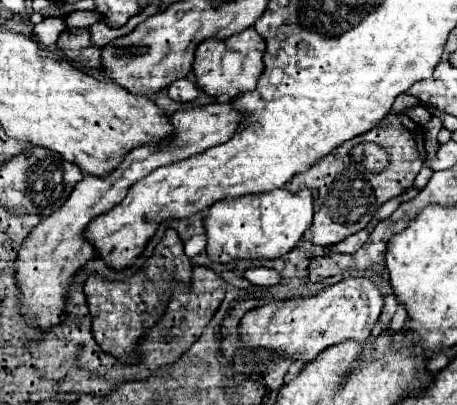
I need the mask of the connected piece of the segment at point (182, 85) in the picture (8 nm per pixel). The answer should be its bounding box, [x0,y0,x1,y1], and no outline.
[168,80,198,102]

